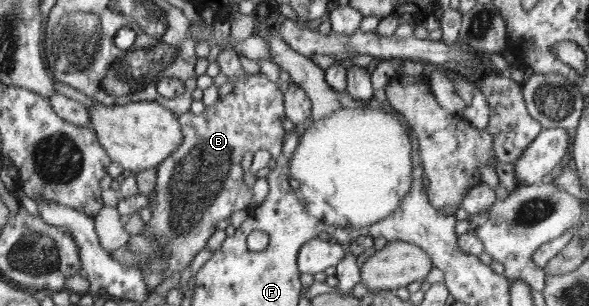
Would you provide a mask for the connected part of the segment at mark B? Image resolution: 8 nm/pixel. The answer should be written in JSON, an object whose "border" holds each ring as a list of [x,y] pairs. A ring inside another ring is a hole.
{"border":[[[223,47],[216,61],[219,63],[221,73],[226,74],[228,82],[236,83],[235,88],[226,97],[219,99],[200,114],[194,114],[190,110],[180,115],[180,125],[183,129],[184,143],[173,152],[169,159],[157,167],[157,181],[154,191],[149,194],[152,218],[147,223],[147,229],[141,234],[133,235],[127,245],[132,251],[145,253],[149,258],[159,255],[166,260],[167,269],[165,276],[171,277],[175,273],[180,276],[185,268],[195,258],[198,252],[203,250],[209,236],[215,232],[215,224],[219,220],[230,218],[237,210],[243,210],[251,202],[251,190],[243,184],[243,168],[241,160],[249,152],[254,154],[257,150],[267,150],[271,155],[279,154],[283,150],[285,136],[288,134],[283,128],[283,120],[286,117],[284,111],[284,95],[277,83],[267,79],[267,76],[249,74],[235,56],[231,47]],[[148,235],[157,235],[161,239],[149,241]]]}

